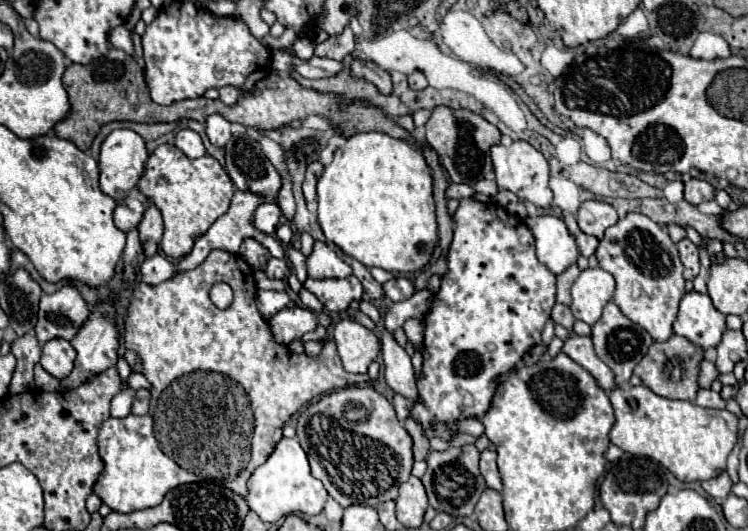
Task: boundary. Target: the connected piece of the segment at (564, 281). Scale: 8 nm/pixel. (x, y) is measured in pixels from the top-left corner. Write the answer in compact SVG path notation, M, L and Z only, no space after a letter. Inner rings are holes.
M574 264L566 268L566 272L560 272L556 276L556 302L570 304L570 288L572 288L572 282L578 278L578 274L580 274L580 268Z

